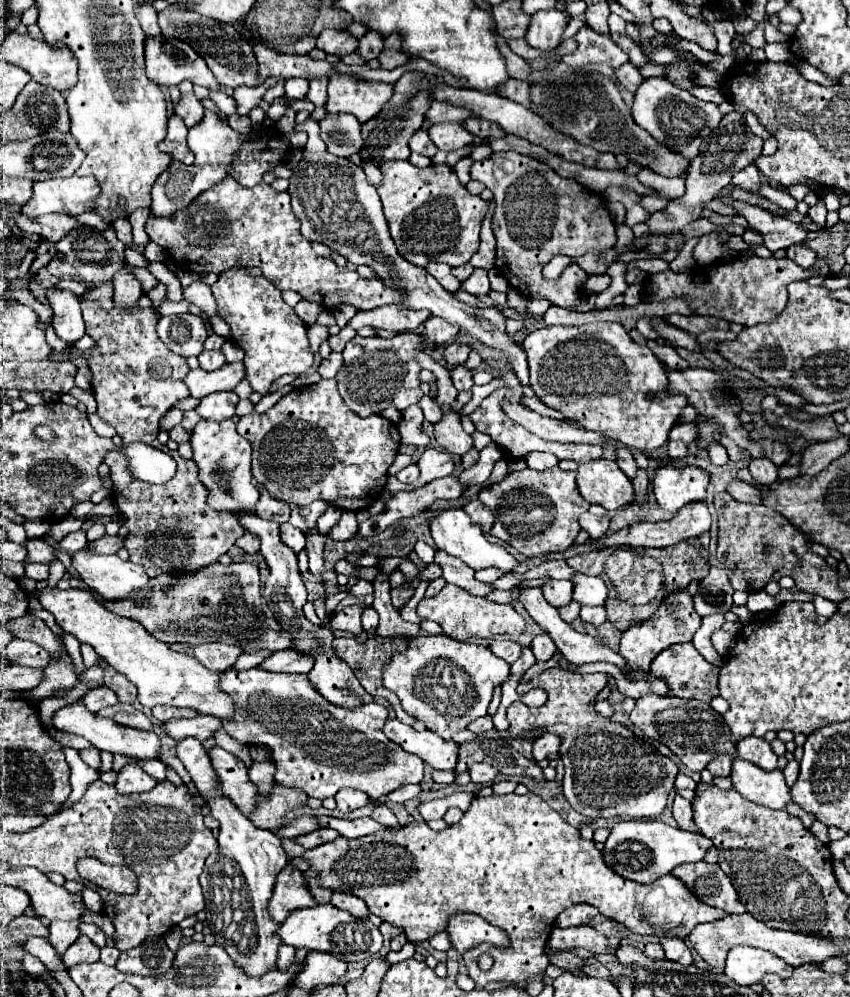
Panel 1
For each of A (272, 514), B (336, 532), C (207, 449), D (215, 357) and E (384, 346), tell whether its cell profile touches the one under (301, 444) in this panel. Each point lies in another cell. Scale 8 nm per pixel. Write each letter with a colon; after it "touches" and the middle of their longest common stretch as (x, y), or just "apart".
A: touches (271, 495)
B: touches (348, 510)
C: touches (250, 454)
D: apart
E: touches (349, 407)

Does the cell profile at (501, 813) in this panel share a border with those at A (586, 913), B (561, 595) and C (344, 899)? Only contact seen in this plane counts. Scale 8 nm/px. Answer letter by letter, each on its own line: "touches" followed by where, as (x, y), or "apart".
A: touches (573, 905)
B: apart
C: touches (355, 896)

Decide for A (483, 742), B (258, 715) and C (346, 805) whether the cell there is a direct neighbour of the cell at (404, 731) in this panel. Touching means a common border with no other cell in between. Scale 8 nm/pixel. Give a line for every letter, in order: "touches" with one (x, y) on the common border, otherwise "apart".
A: touches (458, 758)
B: touches (399, 744)
C: apart

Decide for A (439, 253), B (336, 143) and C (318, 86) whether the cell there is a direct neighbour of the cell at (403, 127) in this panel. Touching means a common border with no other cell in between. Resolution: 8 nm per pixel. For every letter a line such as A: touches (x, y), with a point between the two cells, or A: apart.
A: touches (393, 159)
B: touches (360, 138)
C: apart

